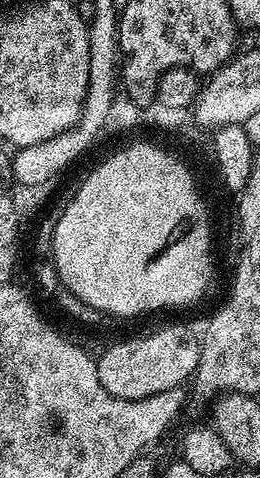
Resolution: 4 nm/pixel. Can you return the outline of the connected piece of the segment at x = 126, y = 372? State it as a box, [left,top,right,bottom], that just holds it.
[96,323,190,399]

